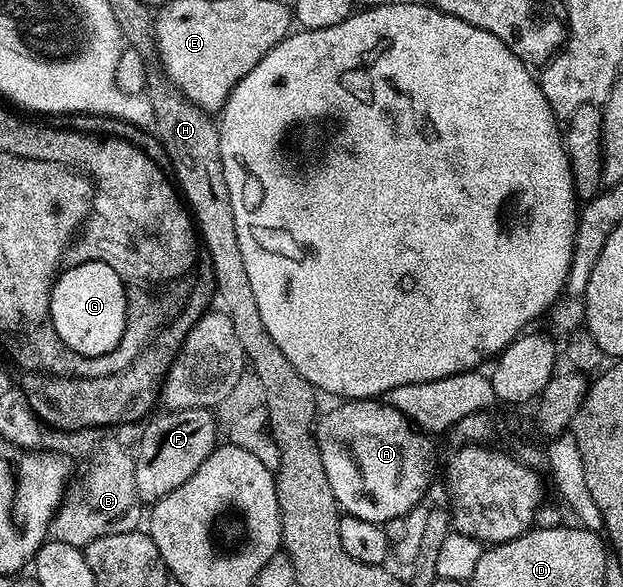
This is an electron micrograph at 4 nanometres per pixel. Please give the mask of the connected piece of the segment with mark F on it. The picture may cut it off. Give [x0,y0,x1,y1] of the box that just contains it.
[136,409,220,503]

